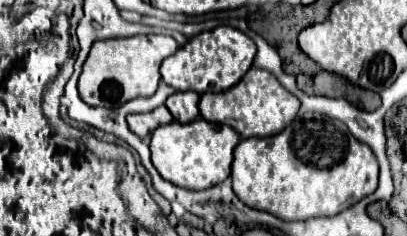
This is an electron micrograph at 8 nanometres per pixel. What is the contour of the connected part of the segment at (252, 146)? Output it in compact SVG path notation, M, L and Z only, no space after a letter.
M310 112L294 120L276 136L242 140L234 150L232 188L246 206L270 212L280 220L310 220L314 216L336 216L378 188L378 162L372 150L352 138L350 130L340 120Z

